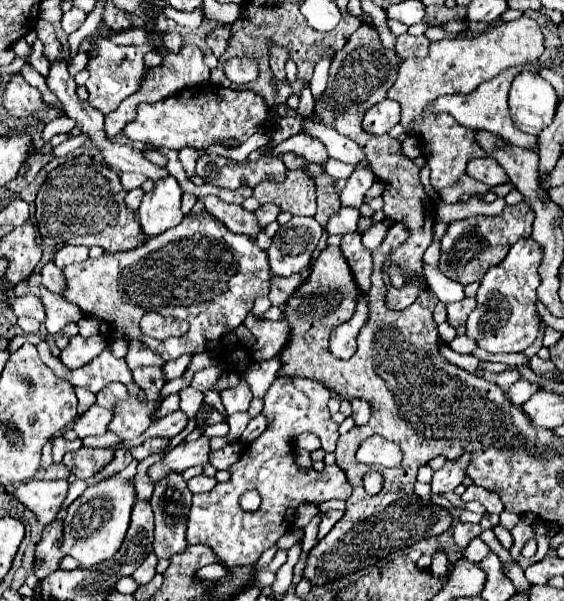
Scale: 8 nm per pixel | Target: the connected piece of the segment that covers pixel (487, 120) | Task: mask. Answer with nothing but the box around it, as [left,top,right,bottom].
[424,62,548,148]

